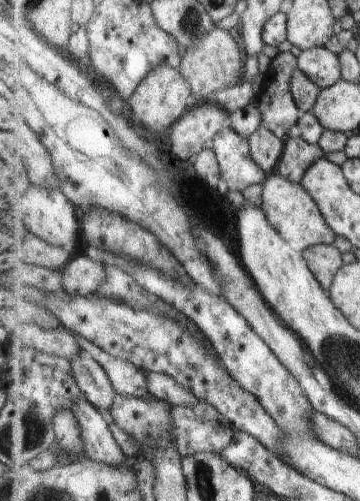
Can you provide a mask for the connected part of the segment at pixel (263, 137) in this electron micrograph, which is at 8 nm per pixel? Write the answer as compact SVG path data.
M267 127L260 128L250 140L258 164L270 175L276 173L285 156L288 141L280 138L276 132Z

